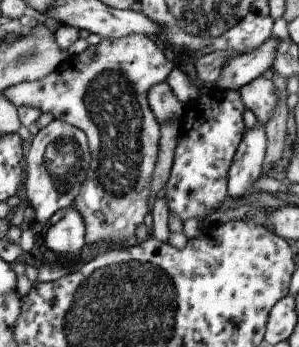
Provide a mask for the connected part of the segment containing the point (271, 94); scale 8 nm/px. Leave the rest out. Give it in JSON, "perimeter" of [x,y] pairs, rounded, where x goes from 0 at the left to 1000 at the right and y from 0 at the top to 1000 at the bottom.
{"perimeter":[[[906,213],[860,219],[829,242],[799,254],[799,285],[823,317],[836,317],[853,334],[863,357],[883,363],[896,352],[923,294],[930,294],[930,265],[916,251]]]}

